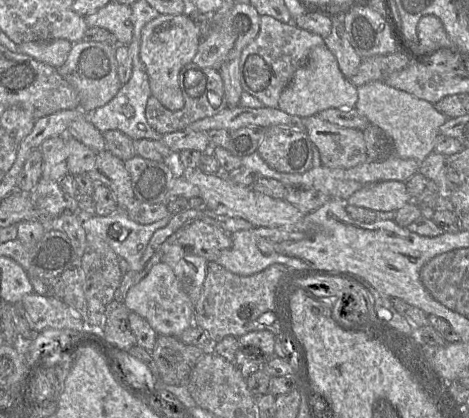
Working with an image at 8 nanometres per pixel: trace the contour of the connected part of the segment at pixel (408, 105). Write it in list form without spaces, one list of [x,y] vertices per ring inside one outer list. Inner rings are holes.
[[[383,81],[359,86],[357,93],[355,109],[388,137],[388,153],[385,157],[398,156],[402,159],[414,159],[420,164],[433,152],[439,129],[447,120],[444,114],[435,109],[434,104],[388,86]]]

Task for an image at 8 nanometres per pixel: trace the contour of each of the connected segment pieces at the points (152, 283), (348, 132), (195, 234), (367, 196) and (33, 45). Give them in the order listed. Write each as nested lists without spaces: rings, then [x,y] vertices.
[[[160,261],[123,297],[123,303],[130,312],[144,318],[158,335],[179,337],[180,333],[194,325],[194,307],[181,287],[172,268]]]
[[[318,114],[303,118],[303,123],[309,139],[318,148],[322,165],[348,169],[368,160],[363,131],[336,126],[321,119]]]
[[[196,221],[184,230],[176,242],[186,253],[216,262],[220,252],[231,247],[230,234],[204,221]]]
[[[380,181],[368,184],[354,192],[346,201],[357,207],[373,211],[397,211],[411,202],[406,183],[400,181]]]
[[[55,39],[26,42],[17,46],[18,52],[58,68],[66,61],[72,45],[68,40]]]

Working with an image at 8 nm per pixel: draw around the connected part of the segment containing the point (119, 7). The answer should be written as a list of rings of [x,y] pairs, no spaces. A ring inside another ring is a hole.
[[[110,1],[94,13],[84,16],[88,28],[100,27],[113,33],[118,44],[129,45],[133,37],[130,5]]]

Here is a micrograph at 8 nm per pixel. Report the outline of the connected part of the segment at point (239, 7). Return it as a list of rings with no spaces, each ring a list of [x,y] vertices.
[[[236,2],[220,23],[213,24],[212,21],[211,34],[200,42],[192,62],[203,68],[219,70],[227,60],[240,58],[242,50],[257,37],[259,20],[260,15],[251,4]]]

